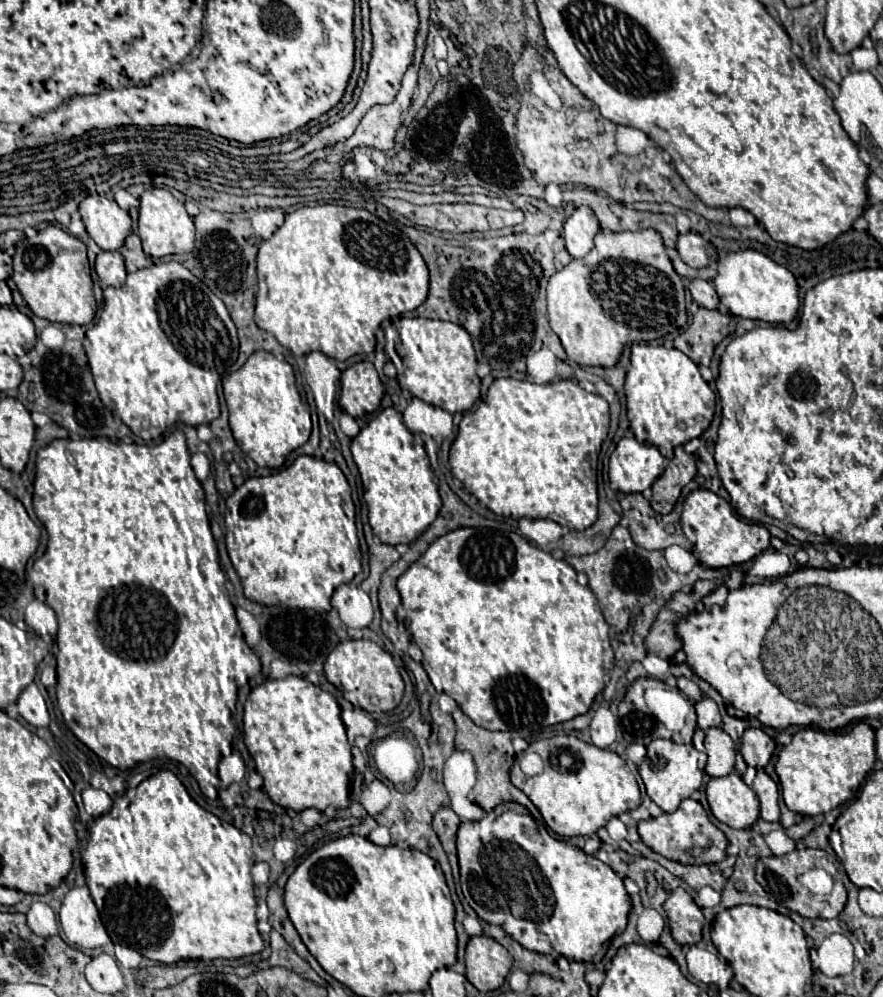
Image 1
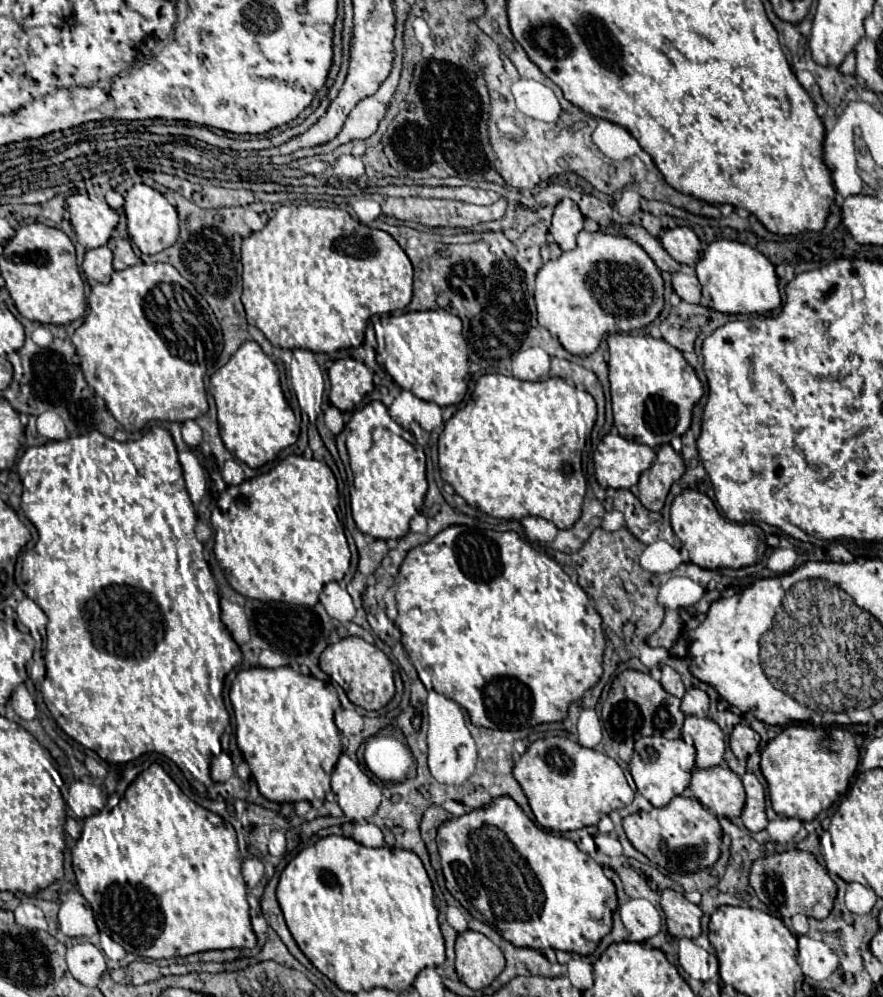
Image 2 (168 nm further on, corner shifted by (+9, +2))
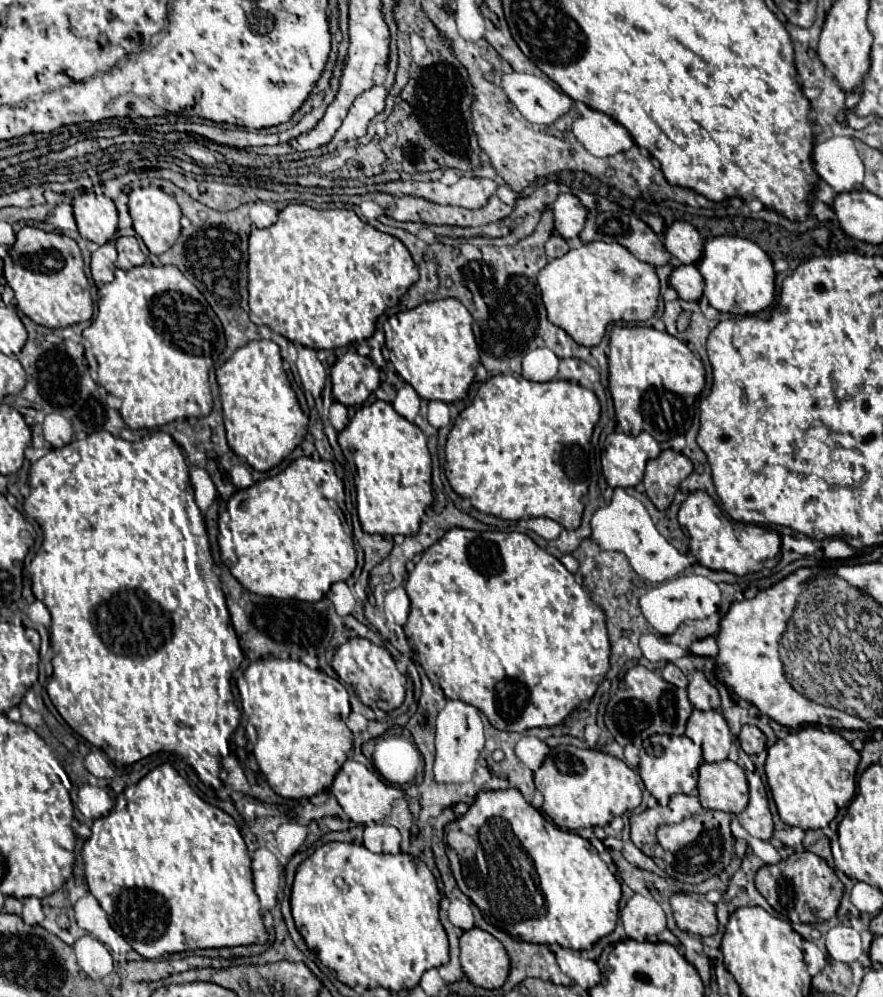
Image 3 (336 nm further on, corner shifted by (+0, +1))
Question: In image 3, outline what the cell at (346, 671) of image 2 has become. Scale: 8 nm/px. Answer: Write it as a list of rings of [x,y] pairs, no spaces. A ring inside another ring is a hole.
[[[348,639],[344,645],[340,645],[332,659],[332,669],[338,673],[338,677],[352,685],[356,695],[364,705],[370,709],[382,709],[392,711],[402,705],[404,693],[406,693],[406,677],[398,671],[392,655],[388,649],[378,647],[370,643],[368,639]]]

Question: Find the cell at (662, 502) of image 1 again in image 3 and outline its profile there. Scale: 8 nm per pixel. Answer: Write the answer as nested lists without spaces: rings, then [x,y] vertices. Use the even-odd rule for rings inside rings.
[[[664,449],[656,459],[646,463],[644,487],[648,499],[664,511],[678,491],[680,483],[692,473],[692,461],[674,449]]]

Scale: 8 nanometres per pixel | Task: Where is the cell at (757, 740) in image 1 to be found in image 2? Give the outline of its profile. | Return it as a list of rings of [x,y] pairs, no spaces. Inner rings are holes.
[[[737,724],[729,740],[733,754],[741,764],[745,764],[745,760],[759,750],[759,742],[761,742],[761,736],[751,726],[745,726],[745,724]]]

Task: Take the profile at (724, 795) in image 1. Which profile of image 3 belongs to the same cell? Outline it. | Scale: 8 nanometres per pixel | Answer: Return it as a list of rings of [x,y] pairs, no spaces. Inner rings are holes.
[[[730,759],[720,763],[702,763],[698,773],[702,807],[736,815],[748,805],[748,781],[738,763]]]

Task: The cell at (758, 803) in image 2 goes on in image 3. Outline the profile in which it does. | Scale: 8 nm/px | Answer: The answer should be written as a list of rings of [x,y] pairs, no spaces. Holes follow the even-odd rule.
[[[747,772],[747,780],[750,783],[750,801],[742,813],[738,813],[740,825],[756,839],[768,841],[774,833],[772,815],[768,809],[768,797],[762,779],[756,772]]]

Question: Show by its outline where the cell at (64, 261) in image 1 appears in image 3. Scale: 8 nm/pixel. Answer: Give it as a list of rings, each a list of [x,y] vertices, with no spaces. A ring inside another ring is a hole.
[[[22,227],[16,233],[16,243],[4,257],[4,277],[14,291],[18,309],[42,327],[70,327],[88,321],[94,313],[80,247],[66,235]]]

